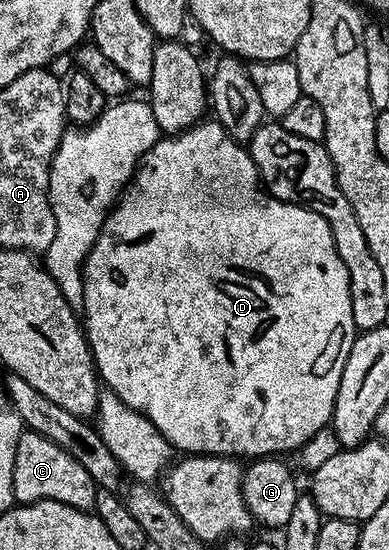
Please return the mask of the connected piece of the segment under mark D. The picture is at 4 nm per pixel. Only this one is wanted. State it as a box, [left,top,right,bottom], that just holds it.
[83,121,359,457]

